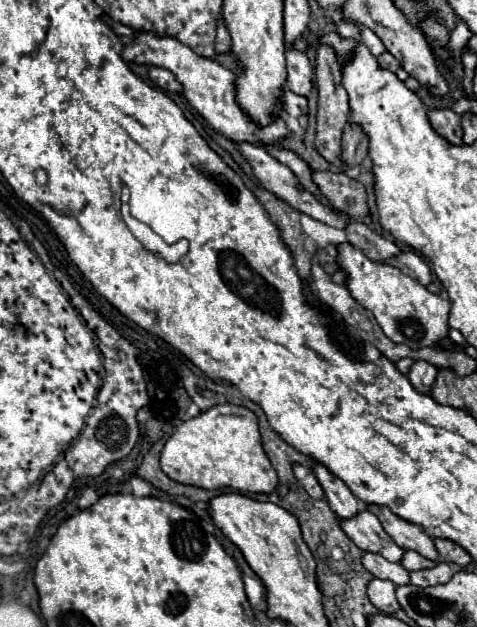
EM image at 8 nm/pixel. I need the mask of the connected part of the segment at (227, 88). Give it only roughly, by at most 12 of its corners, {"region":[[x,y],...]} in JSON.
{"region":[[134,36],[122,58],[168,68],[202,118],[236,142],[288,138],[282,114],[256,124],[236,74],[176,38]]}

